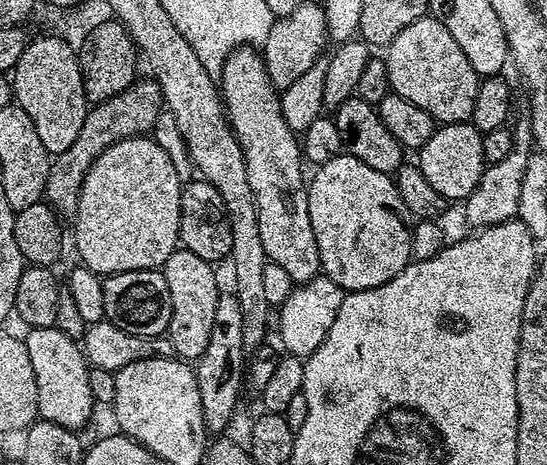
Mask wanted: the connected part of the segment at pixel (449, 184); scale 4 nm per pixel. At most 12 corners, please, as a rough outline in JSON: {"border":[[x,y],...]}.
{"border":[[472,121],[434,129],[416,165],[439,196],[464,200],[487,165]]}

